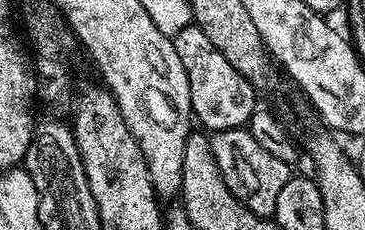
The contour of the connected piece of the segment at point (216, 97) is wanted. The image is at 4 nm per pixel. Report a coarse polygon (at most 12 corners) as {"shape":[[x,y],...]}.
{"shape":[[191,24],[172,35],[209,132],[244,127],[258,91]]}

